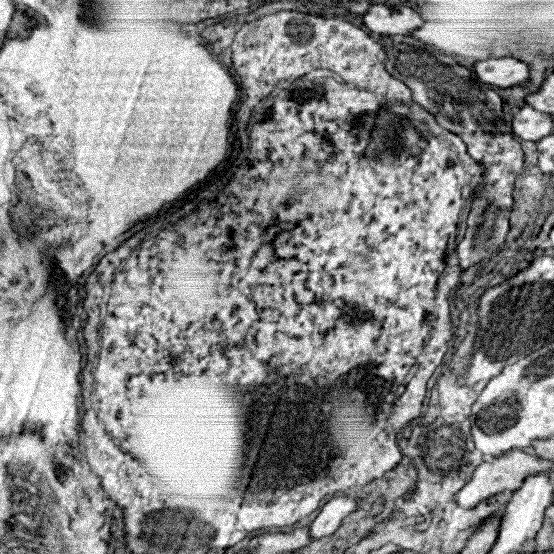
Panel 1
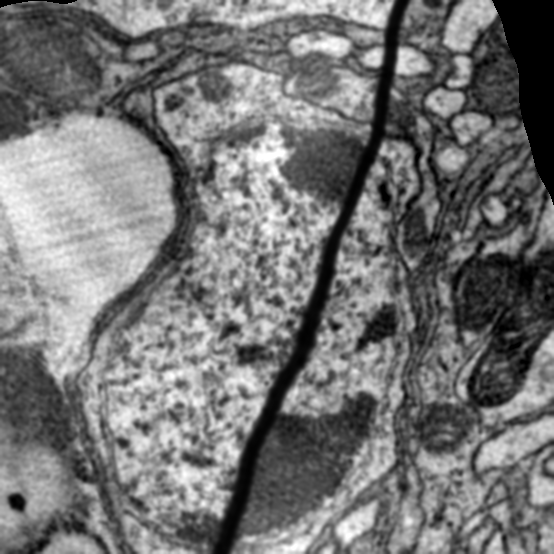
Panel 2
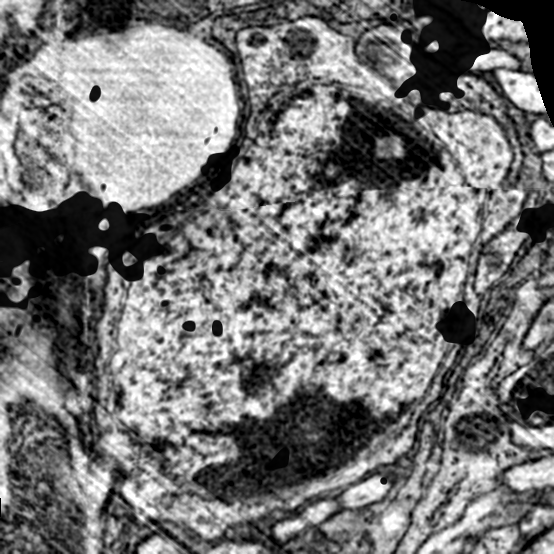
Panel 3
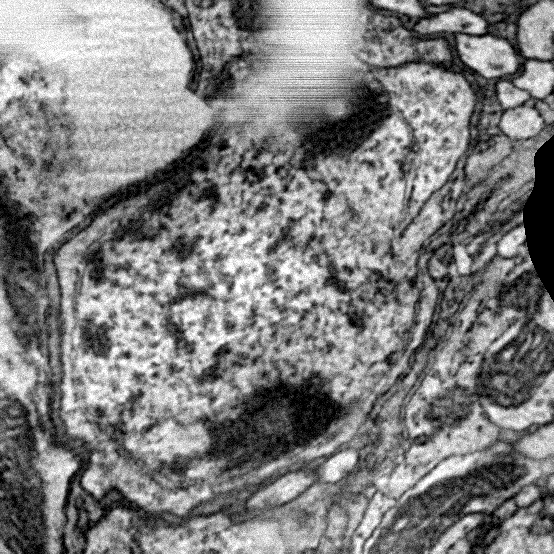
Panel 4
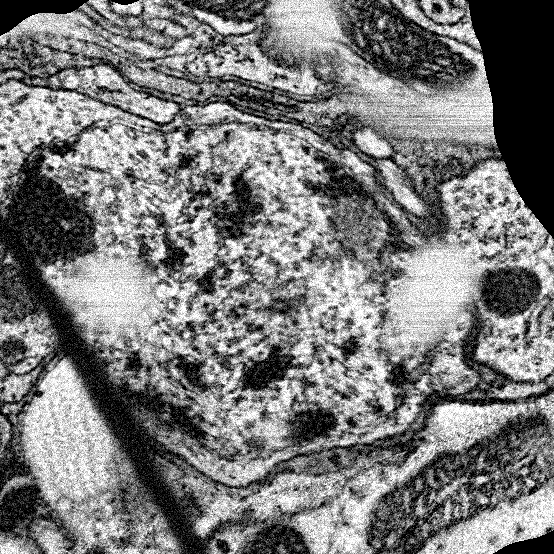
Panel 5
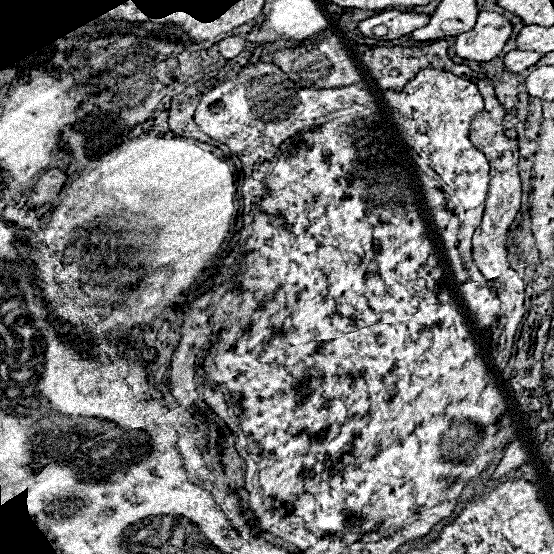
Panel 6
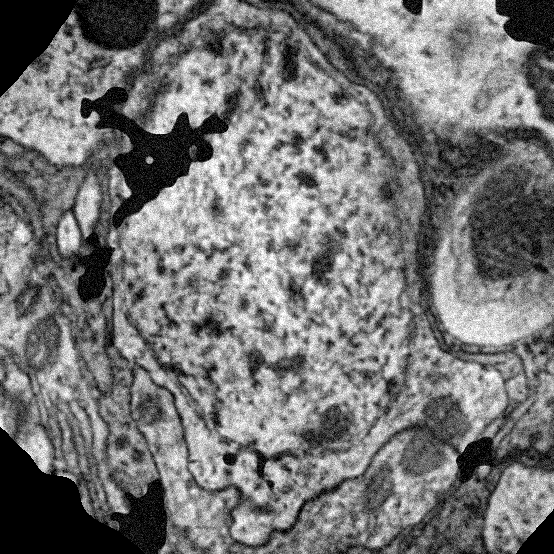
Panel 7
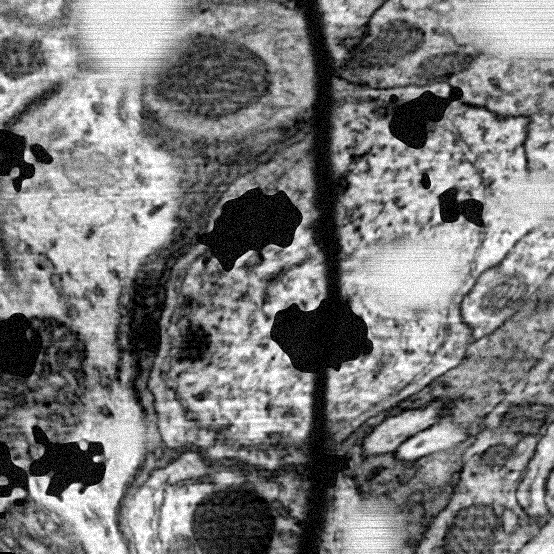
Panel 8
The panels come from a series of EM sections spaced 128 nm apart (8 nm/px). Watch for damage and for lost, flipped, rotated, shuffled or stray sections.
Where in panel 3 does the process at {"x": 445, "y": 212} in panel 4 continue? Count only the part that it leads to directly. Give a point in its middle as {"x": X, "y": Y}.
{"x": 496, "y": 257}

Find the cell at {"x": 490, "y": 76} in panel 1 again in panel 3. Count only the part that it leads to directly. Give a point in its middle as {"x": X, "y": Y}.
{"x": 528, "y": 92}

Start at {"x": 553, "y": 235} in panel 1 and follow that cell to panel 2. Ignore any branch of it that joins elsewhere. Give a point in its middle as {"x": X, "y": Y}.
{"x": 494, "y": 208}

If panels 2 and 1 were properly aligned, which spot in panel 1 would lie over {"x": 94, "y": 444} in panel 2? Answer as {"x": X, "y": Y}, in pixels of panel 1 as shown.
{"x": 86, "y": 342}

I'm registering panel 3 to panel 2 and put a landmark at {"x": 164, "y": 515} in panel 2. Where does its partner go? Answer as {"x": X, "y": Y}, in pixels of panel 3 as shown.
{"x": 139, "y": 424}

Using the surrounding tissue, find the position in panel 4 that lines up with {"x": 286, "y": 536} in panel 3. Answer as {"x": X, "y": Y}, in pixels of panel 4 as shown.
{"x": 247, "y": 521}

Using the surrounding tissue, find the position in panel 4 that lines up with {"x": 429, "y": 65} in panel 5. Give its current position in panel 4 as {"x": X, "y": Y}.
{"x": 407, "y": 536}

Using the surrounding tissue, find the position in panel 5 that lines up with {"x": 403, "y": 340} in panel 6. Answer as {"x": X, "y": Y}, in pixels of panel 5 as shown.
{"x": 242, "y": 271}

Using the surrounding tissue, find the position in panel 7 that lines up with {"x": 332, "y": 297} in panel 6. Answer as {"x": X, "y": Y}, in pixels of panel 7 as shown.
{"x": 309, "y": 259}

